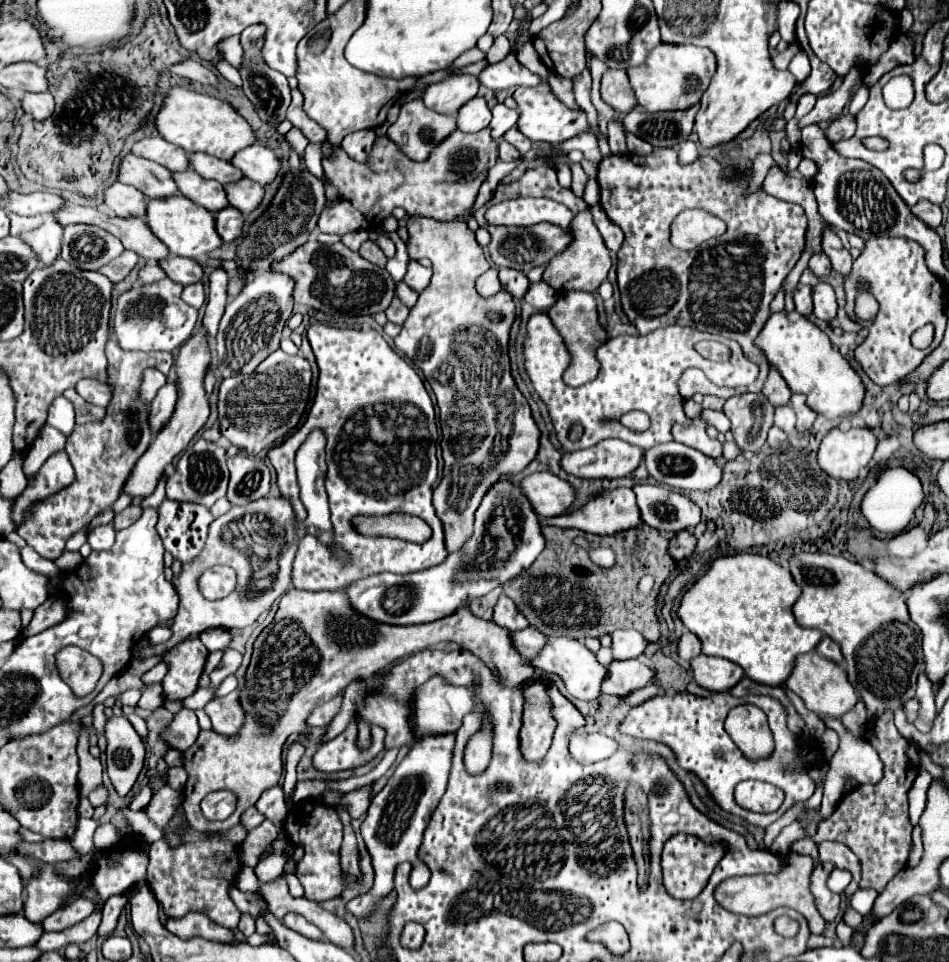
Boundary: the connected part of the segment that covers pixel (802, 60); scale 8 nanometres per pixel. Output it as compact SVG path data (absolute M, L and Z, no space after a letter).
M798 51L798 55L792 59L790 63L790 73L792 73L796 79L796 82L804 81L811 72L810 61L808 61L808 55L804 51Z

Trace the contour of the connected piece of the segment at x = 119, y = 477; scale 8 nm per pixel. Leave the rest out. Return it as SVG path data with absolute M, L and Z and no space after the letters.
M116 339L106 343L108 355L108 385L112 387L112 401L106 409L106 417L100 423L76 425L74 433L66 441L66 453L76 469L76 479L72 485L64 487L36 507L36 515L20 527L18 535L44 559L56 561L66 545L66 539L92 521L100 511L112 507L112 503L122 495L124 485L136 465L136 461L146 453L152 441L152 431L148 427L148 411L140 411L140 401L136 399L136 383L144 367L156 367L162 373L170 373L174 365L174 355L170 351L126 351Z

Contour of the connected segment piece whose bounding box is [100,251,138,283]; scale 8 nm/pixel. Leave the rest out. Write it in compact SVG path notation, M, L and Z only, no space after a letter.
M122 251L122 255L116 257L110 265L104 265L104 267L100 269L100 273L106 275L112 283L118 283L118 281L122 281L122 279L134 269L136 261L138 261L138 255L136 255L136 253L132 253L132 251Z

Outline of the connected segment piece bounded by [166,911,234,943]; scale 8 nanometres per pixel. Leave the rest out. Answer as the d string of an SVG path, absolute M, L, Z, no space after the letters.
M188 911L182 919L168 919L166 929L178 937L194 937L200 935L204 939L212 939L218 943L232 943L234 937L226 927L218 927L206 913L202 911Z

